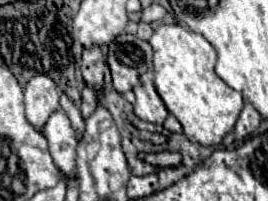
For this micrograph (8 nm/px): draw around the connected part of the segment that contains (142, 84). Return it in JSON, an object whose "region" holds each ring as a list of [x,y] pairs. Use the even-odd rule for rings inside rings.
{"region":[[[148,71],[144,75],[140,75],[138,85],[134,87],[134,95],[136,95],[136,103],[134,103],[134,113],[150,123],[164,123],[164,119],[168,117],[168,109],[162,103],[160,95],[156,93],[154,87],[154,73]]]}

